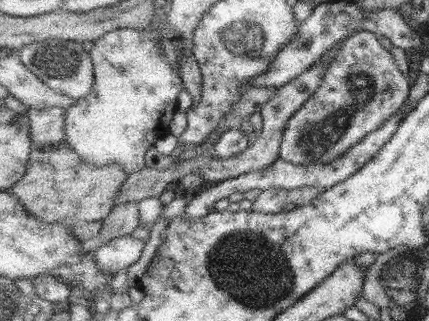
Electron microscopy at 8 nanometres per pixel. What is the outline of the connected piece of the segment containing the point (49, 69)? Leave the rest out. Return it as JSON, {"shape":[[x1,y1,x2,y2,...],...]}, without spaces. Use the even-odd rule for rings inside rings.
{"shape":[[59,38,37,41,20,50,20,56,25,65,55,91,79,100,89,97,95,89,97,76,92,52,87,51,79,42]]}

